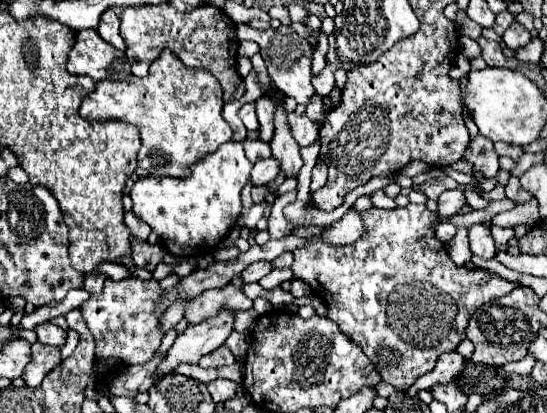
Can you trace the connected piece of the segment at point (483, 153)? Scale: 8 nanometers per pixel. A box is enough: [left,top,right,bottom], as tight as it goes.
[461,136,499,176]

